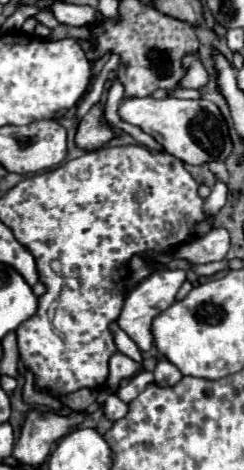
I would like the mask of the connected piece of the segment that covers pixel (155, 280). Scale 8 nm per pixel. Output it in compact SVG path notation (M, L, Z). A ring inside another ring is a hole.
M154 271L150 277L146 277L124 301L122 307L122 317L118 317L118 325L122 327L122 331L138 345L140 351L148 351L152 347L152 333L150 333L150 325L152 319L166 311L174 301L176 301L176 291L180 289L180 285L186 281L186 271Z

